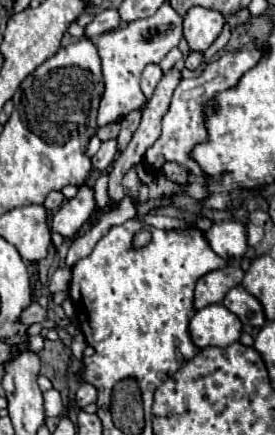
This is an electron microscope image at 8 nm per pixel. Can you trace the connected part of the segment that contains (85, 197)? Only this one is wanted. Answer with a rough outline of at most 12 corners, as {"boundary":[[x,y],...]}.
{"boundary":[[80,185],[52,217],[52,231],[74,237],[90,219],[94,189]]}

